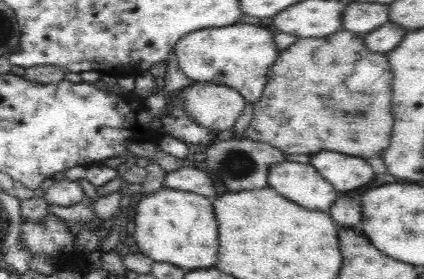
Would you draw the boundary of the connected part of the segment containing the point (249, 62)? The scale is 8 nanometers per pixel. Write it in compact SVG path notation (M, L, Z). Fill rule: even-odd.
M234 24L185 34L174 45L173 52L180 70L190 81L225 84L238 90L247 103L254 103L260 98L268 78L268 68L278 56L272 34L266 28L252 24Z

